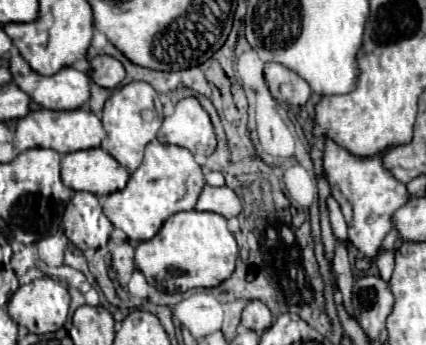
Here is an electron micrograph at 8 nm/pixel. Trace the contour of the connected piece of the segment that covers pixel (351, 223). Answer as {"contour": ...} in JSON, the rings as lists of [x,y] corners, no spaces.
{"contour":[[[328,137],[324,143],[324,171],[328,175],[332,195],[340,203],[344,219],[348,223],[348,239],[354,241],[354,247],[366,259],[378,259],[380,245],[386,233],[394,227],[392,217],[396,209],[400,209],[410,199],[406,185],[396,181],[396,177],[384,169],[382,157],[384,151],[372,157],[356,157]]]}

